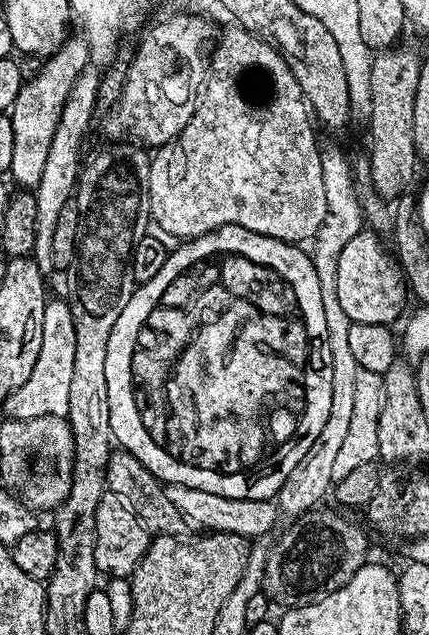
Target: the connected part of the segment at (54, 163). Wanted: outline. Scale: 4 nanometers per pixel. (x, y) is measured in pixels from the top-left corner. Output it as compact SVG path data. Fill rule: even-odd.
M89 65L74 81L74 89L70 89L70 97L66 97L66 105L62 117L58 119L58 129L54 131L54 141L50 141L50 154L46 156L46 166L42 169L42 177L34 188L38 205L38 221L36 222L36 249L34 258L40 270L48 273L53 270L50 257L50 244L54 241L54 225L58 225L58 216L62 213L62 205L73 198L78 186L82 162L80 154L84 151L84 138L88 135L88 126L92 123L92 115L97 114L96 99L100 88L101 72Z

